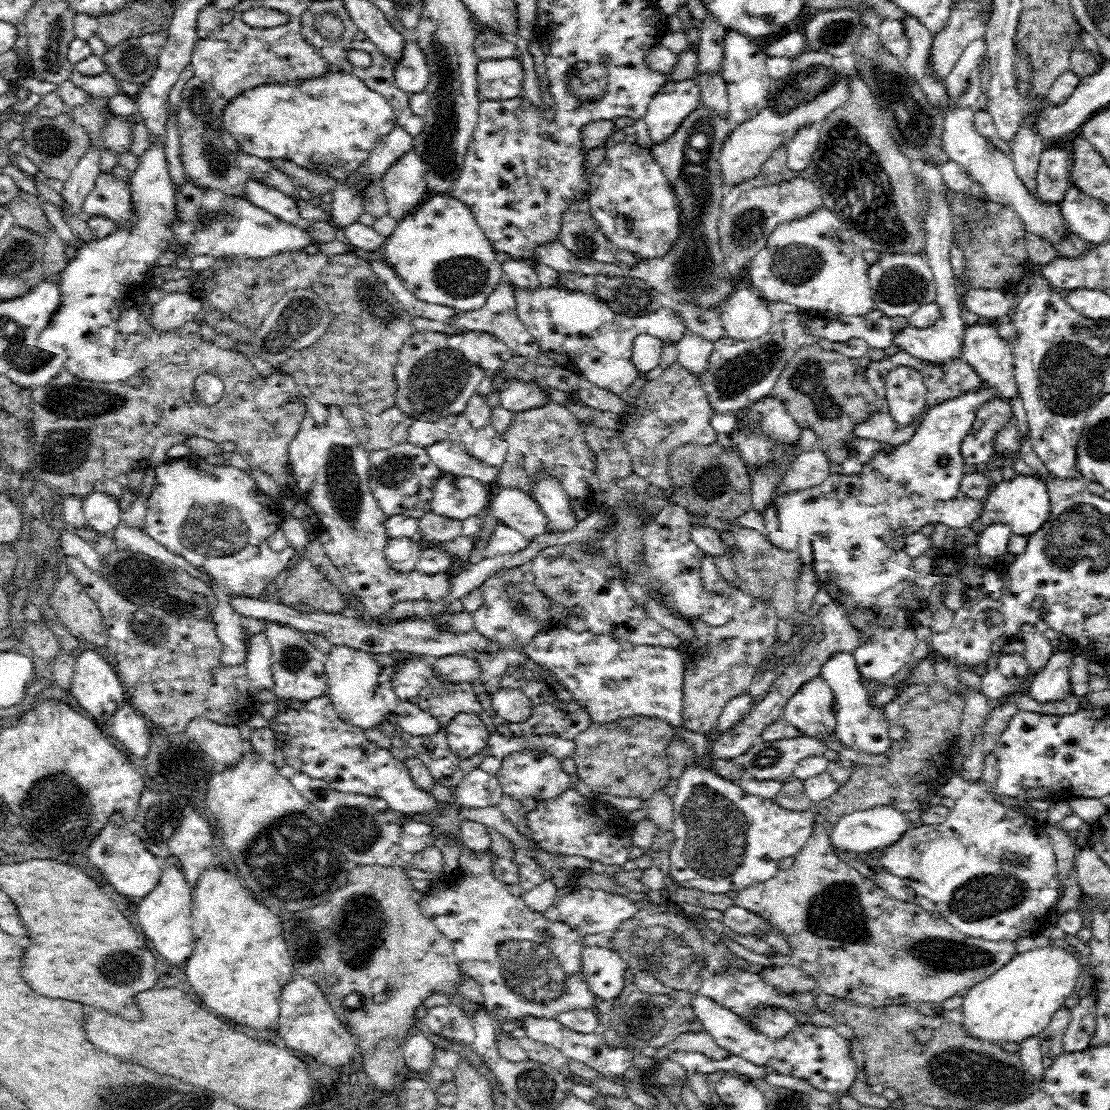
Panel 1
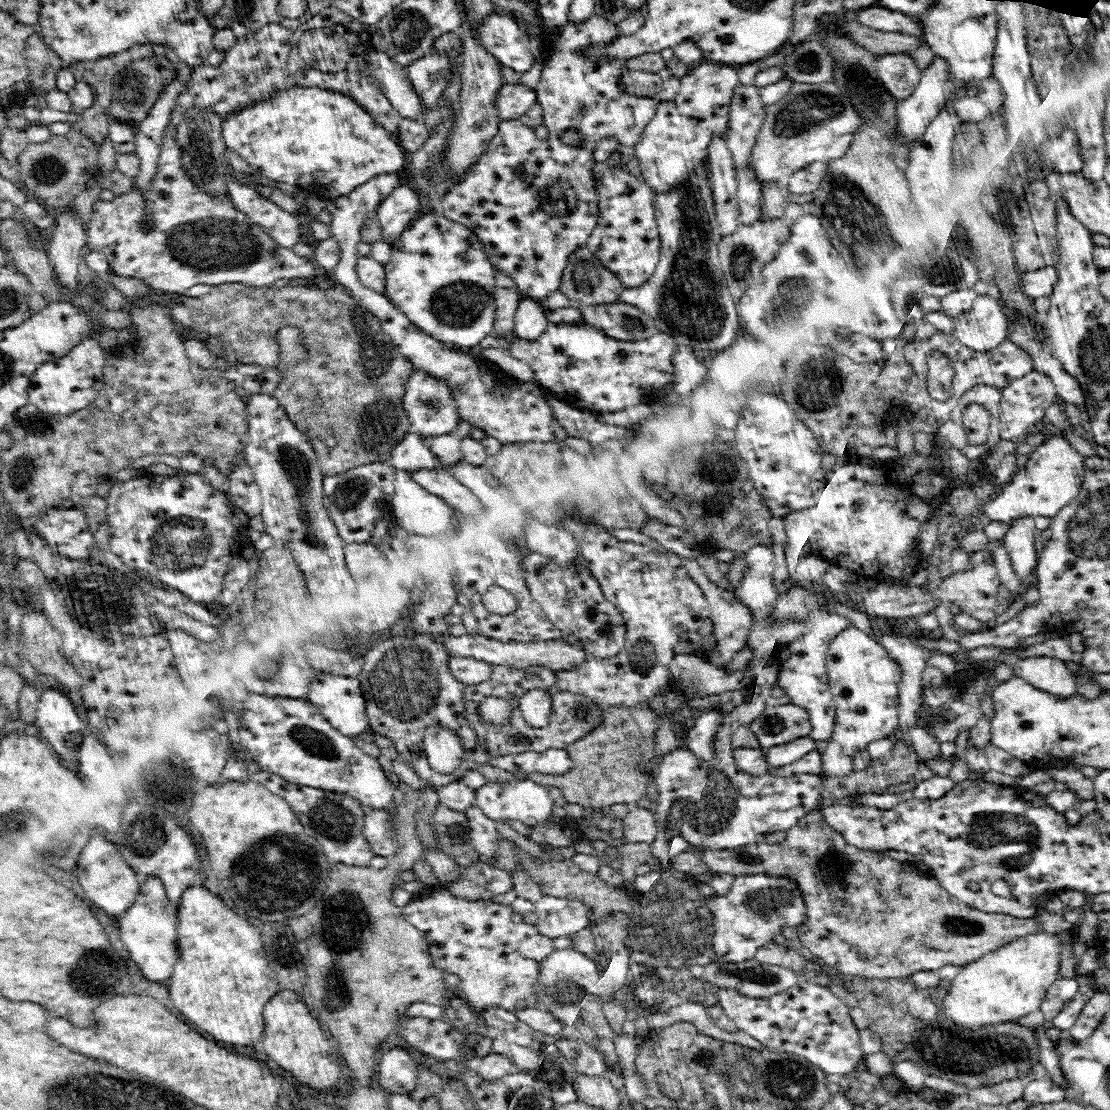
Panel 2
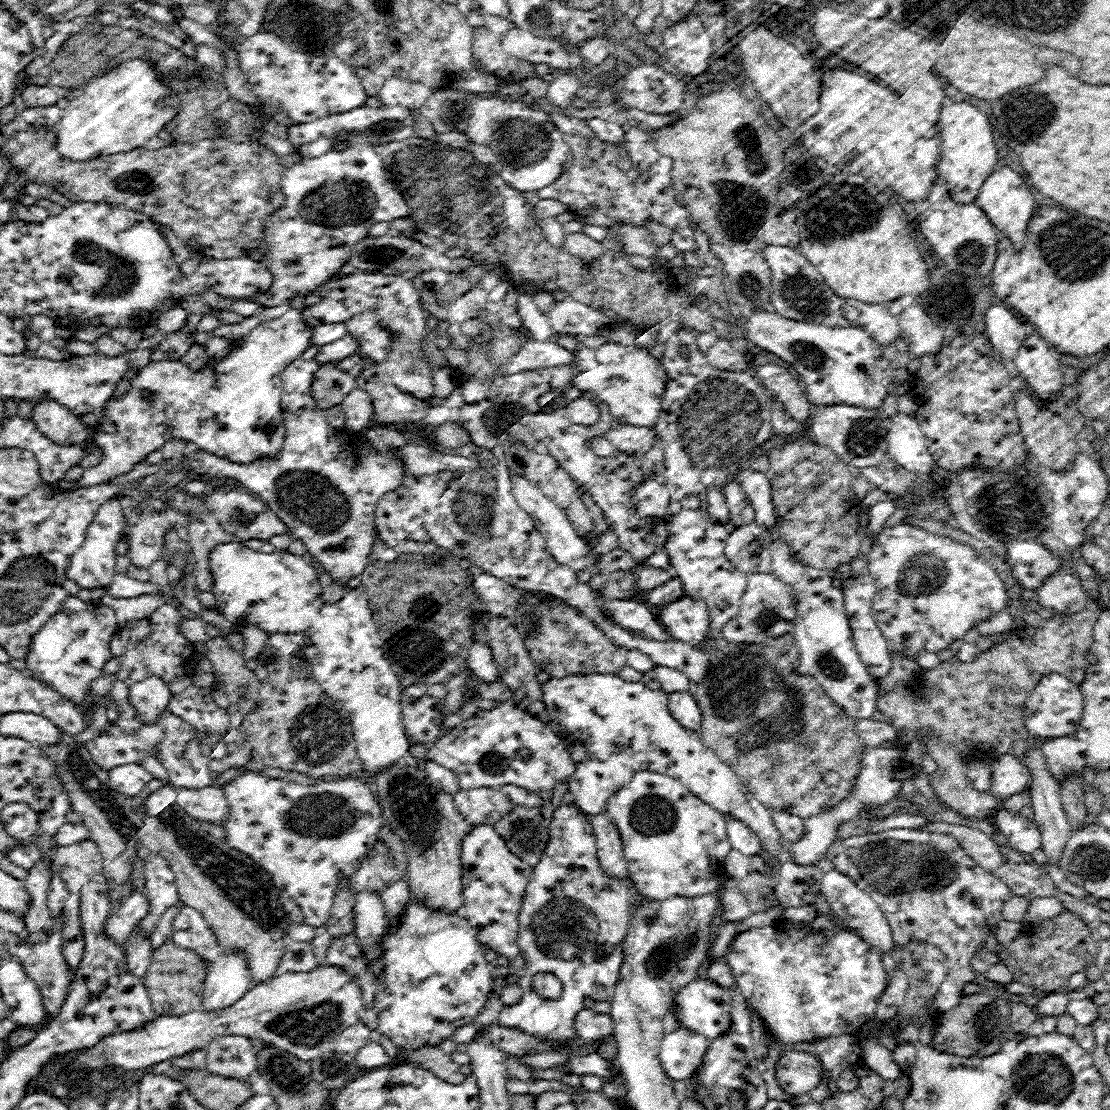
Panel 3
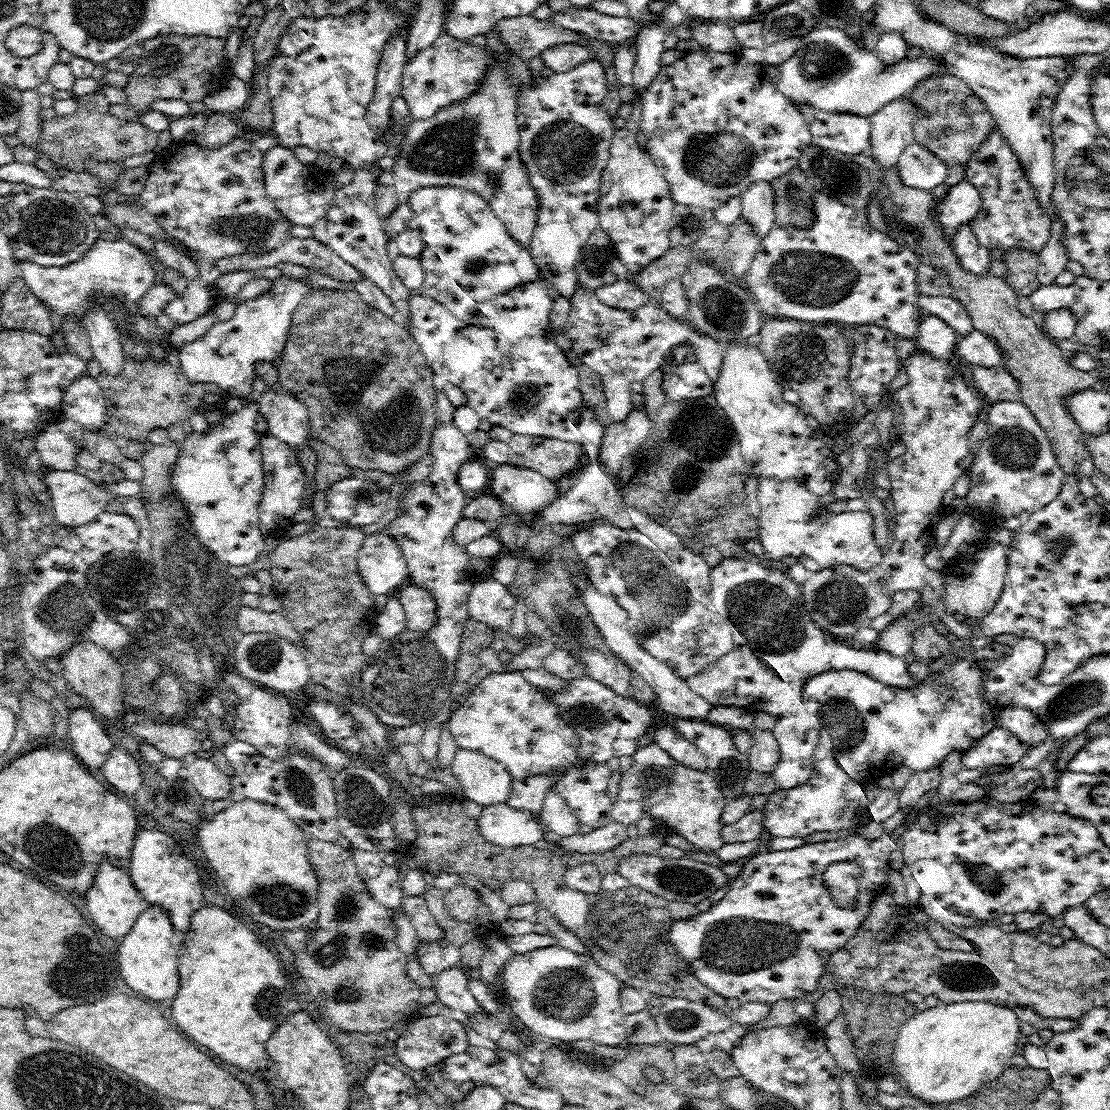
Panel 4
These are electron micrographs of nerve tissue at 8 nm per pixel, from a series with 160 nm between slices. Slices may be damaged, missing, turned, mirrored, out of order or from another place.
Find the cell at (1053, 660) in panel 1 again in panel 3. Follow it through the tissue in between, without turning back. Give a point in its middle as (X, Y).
(51, 419)

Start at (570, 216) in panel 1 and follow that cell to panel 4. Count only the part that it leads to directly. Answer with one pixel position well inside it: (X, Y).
(598, 266)

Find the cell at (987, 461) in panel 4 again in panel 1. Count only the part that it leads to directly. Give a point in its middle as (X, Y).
(1024, 504)

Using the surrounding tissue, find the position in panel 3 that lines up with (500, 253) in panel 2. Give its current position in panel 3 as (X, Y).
(616, 866)

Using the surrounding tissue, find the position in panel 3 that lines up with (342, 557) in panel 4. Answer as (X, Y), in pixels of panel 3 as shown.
(793, 544)

